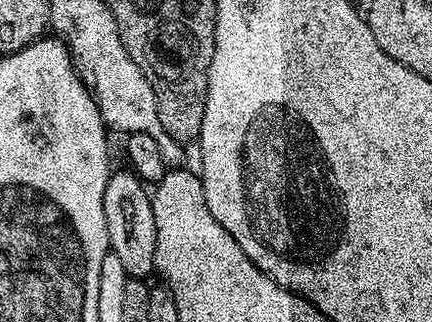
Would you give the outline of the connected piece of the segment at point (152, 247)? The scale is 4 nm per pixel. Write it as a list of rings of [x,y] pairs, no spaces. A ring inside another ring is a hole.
[[[132,171],[111,172],[104,187],[104,219],[108,223],[110,252],[120,258],[127,278],[146,279],[155,272],[156,259],[156,215],[152,193]]]

